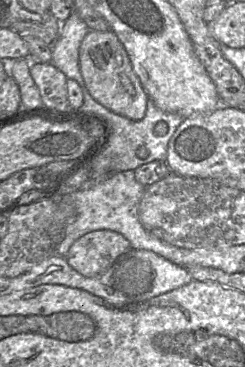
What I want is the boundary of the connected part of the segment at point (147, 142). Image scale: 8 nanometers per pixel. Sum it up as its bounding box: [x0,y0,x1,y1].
[72,86,185,173]

